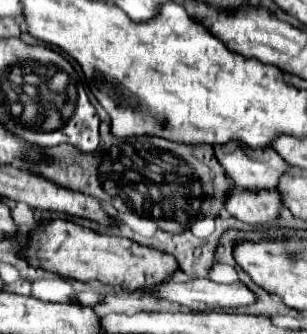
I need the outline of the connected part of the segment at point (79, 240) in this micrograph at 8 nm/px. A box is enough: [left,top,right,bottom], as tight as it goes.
[25,219,179,291]

